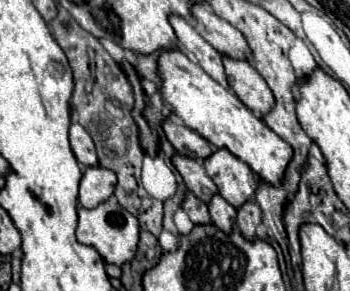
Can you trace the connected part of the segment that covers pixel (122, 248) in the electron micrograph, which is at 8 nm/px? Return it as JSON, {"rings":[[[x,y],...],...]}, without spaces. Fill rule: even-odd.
{"rings":[[[109,198],[105,204],[99,204],[97,208],[91,208],[91,210],[77,206],[77,216],[79,216],[79,224],[75,230],[77,240],[81,244],[95,246],[97,252],[109,264],[121,266],[123,262],[129,262],[135,256],[137,242],[139,242],[139,222],[131,212],[127,212],[123,206],[119,206],[115,198]]]}

